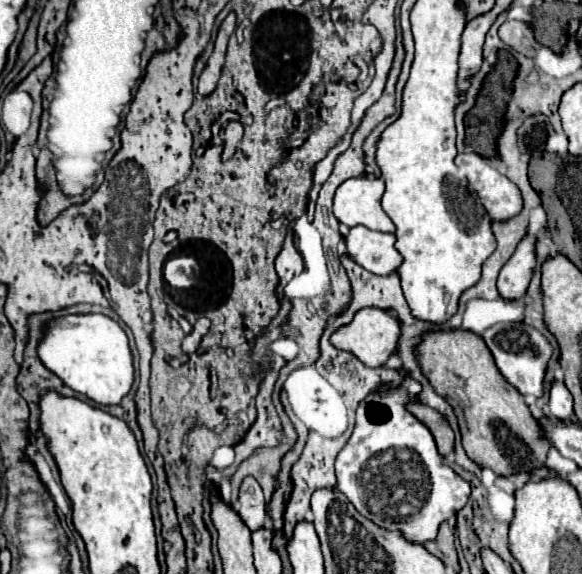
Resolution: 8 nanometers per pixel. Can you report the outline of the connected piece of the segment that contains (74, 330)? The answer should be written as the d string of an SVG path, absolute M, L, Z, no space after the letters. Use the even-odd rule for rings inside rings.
M65 314L49 320L43 326L37 356L65 386L97 404L119 404L133 384L133 358L127 336L123 328L105 314Z

